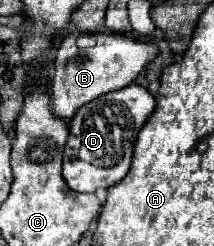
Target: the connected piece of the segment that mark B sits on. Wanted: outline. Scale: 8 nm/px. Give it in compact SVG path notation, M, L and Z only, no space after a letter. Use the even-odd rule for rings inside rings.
M70 33L62 39L56 59L54 59L54 75L50 81L50 97L52 97L52 111L64 123L70 123L72 117L78 113L80 107L86 103L128 87L140 71L152 63L160 49L154 43L138 41L124 37L120 33L96 33L94 47L78 47L78 33Z

